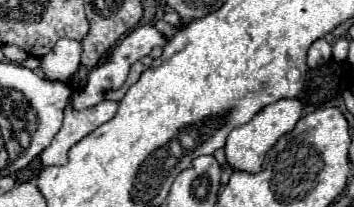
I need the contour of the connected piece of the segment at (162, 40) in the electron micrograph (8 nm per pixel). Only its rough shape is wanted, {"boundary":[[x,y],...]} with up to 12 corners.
{"boundary":[[154,25],[130,31],[72,95],[74,109],[94,107],[122,87],[134,61],[168,37]]}

